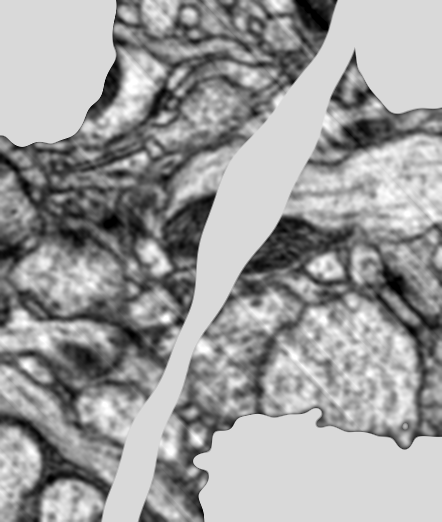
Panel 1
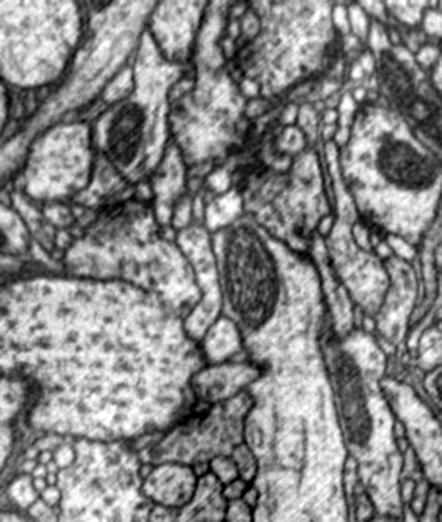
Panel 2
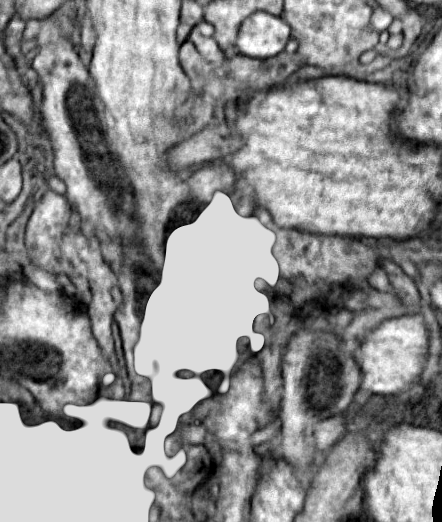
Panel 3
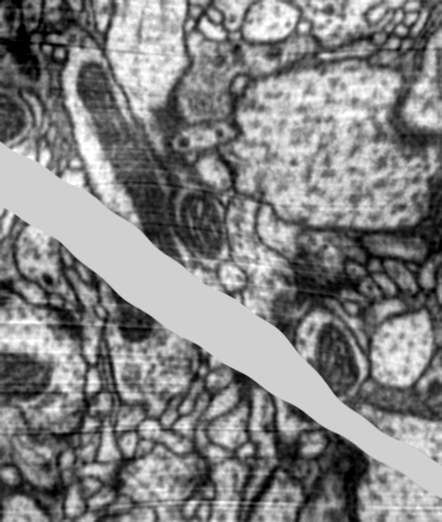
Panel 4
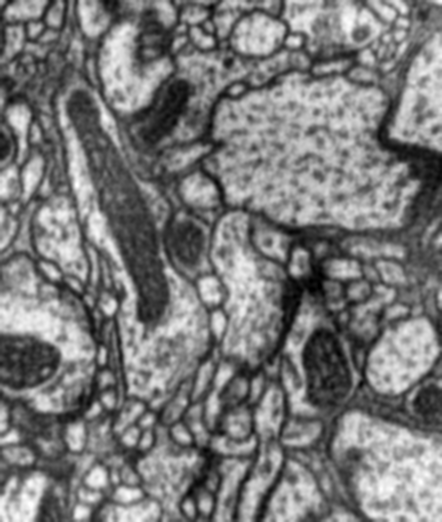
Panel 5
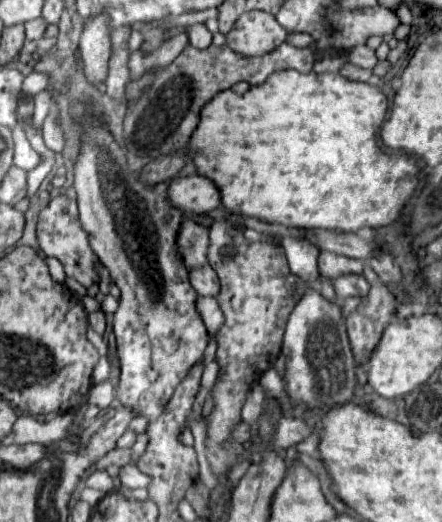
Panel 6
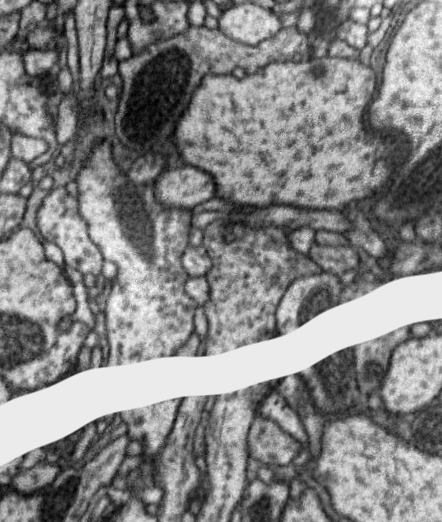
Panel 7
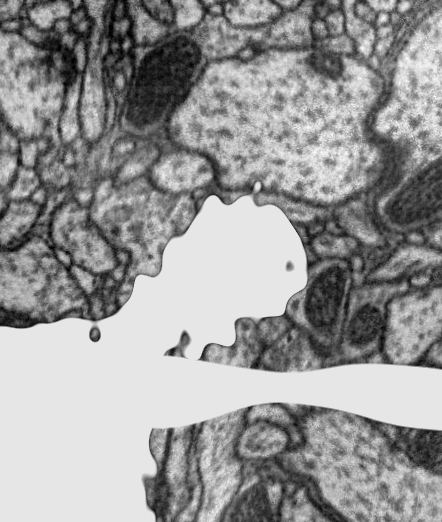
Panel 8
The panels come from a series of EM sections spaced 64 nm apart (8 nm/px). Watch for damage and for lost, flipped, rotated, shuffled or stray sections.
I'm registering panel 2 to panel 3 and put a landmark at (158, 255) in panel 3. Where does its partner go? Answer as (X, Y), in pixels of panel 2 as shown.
(284, 269)

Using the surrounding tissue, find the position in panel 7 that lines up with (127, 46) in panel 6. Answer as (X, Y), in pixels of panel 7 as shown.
(120, 26)

